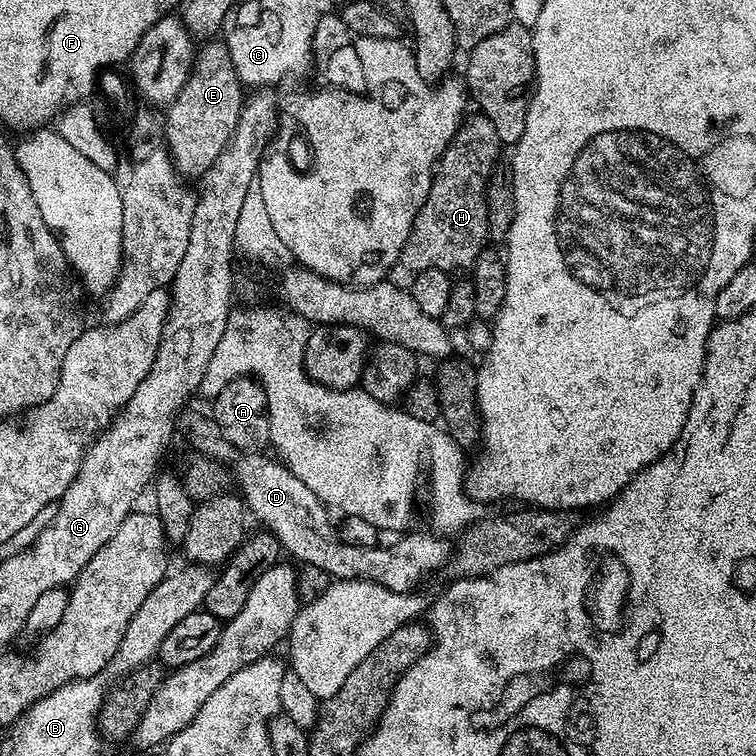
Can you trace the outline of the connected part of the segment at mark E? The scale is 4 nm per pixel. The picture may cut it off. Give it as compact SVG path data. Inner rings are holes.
M216 38L201 43L192 58L192 69L186 78L186 86L167 105L164 121L166 151L181 177L200 178L214 166L218 154L226 150L238 126L245 99L245 89L235 72L227 46Z

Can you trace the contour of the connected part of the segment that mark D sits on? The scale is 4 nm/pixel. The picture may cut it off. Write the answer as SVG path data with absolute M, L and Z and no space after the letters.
M192 412L192 413L189 414L188 417L185 418L185 420L184 420L184 417L183 417L182 426L183 426L183 422L184 422L184 432L185 432L186 435L188 435L189 442L192 443L194 447L196 447L196 448L193 448L193 449L195 449L195 451L197 453L199 453L199 455L208 456L208 457L210 457L211 460L218 460L218 461L221 461L221 462L229 462L228 460L234 459L235 456L238 457L237 460L236 460L236 472L235 472L235 468L234 468L234 480L235 480L235 483L236 483L236 480L237 480L238 483L240 483L240 489L238 489L238 492L239 492L239 495L242 497L242 499L243 499L243 501L244 501L244 503L246 505L247 511L249 513L251 513L251 515L252 515L252 512L253 512L253 514L256 515L257 518L260 519L262 523L264 523L264 524L261 524L261 525L263 525L263 527L265 529L267 529L267 531L271 532L272 535L276 536L278 538L278 542L280 543L281 549L283 549L283 551L285 553L287 553L287 555L288 555L288 552L289 552L289 554L293 556L293 558L291 557L291 559L293 561L300 560L299 563L301 565L309 564L310 566L322 566L322 570L326 570L328 572L328 574L329 574L329 577L335 578L337 580L377 580L377 582L379 582L382 586L386 586L387 588L389 588L390 590L394 590L395 592L411 592L411 591L413 591L413 589L415 589L417 587L417 585L419 585L419 584L416 584L416 583L418 583L419 580L423 578L423 576L430 575L431 572L435 570L435 568L443 569L445 567L445 565L447 565L448 558L449 558L449 555L450 555L450 544L447 544L447 542L444 541L444 540L439 540L439 538L440 539L444 539L444 538L441 538L439 535L433 534L434 536L431 536L431 534L428 533L428 532L412 532L412 531L409 531L407 534L401 535L399 538L396 538L396 539L400 539L401 538L401 540L394 541L393 544L389 546L389 548L383 548L383 546L377 546L377 547L374 547L374 548L363 548L362 546L350 546L349 544L345 544L344 541L340 539L340 534L339 534L337 525L334 523L334 520L333 520L333 524L332 524L331 518L328 517L328 515L330 515L329 509L325 506L324 503L322 503L322 501L320 499L318 499L316 497L316 495L314 494L314 490L309 490L308 487L306 486L306 482L302 482L302 478L294 478L294 474L279 459L273 458L271 455L269 455L270 457L268 457L268 456L260 456L260 455L264 455L264 454L240 454L240 455L238 455L237 449L233 445L231 445L230 442L228 442L226 440L226 438L223 437L222 430L219 428L219 426L216 423L215 419L213 419L213 417L211 415L208 415L208 416L199 416L198 413Z

